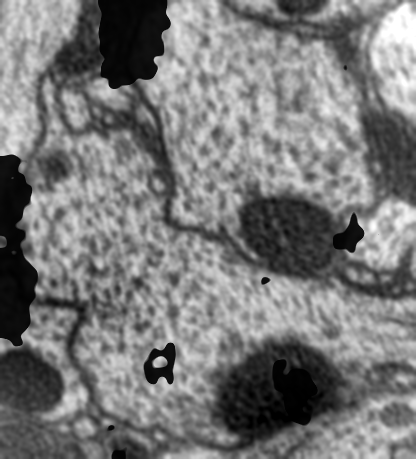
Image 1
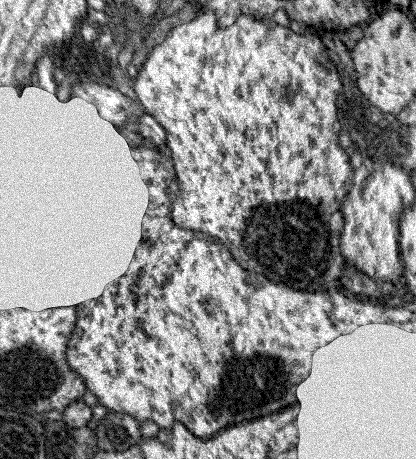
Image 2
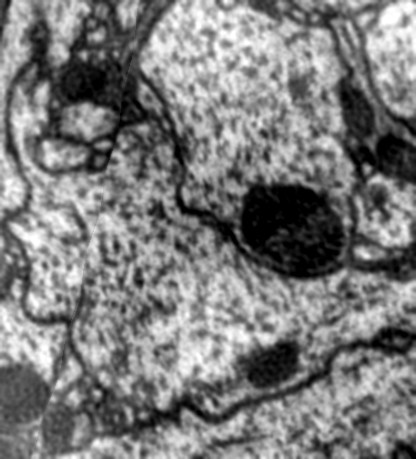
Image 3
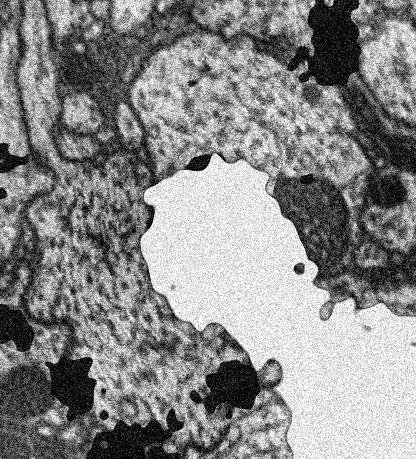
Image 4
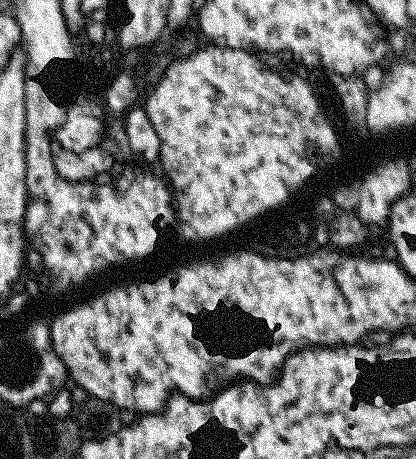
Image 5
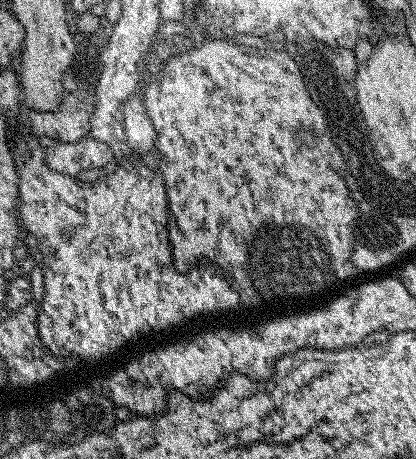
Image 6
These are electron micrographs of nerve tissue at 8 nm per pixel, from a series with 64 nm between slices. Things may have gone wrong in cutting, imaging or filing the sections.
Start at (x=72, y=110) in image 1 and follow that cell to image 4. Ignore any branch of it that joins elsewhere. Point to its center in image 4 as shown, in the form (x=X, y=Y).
(x=71, y=146)

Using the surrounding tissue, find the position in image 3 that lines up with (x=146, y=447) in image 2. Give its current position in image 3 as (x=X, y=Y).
(x=145, y=431)

